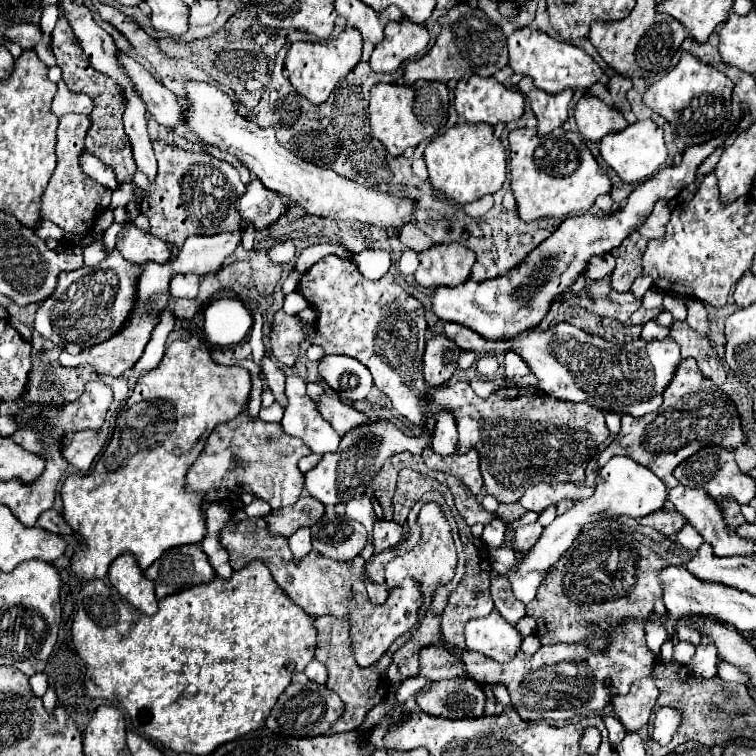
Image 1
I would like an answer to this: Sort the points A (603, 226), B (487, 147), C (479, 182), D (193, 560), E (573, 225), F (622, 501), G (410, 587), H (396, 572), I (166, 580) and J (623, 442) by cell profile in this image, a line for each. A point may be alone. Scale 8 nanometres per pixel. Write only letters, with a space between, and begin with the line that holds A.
A E
B C
D I
F
G
H
J

